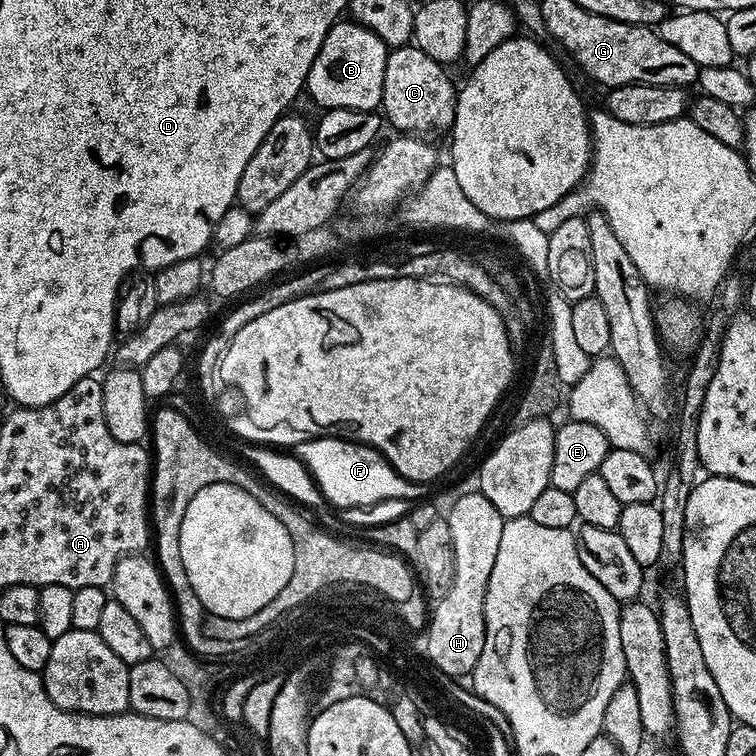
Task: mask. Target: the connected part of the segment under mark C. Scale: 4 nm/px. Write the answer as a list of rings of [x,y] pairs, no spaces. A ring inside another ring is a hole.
[[[405,46],[403,48],[391,49],[386,58],[386,74],[382,82],[382,116],[396,127],[395,131],[400,134],[428,134],[424,132],[447,133],[452,127],[456,117],[456,94],[457,85],[452,85],[448,77],[449,69],[439,64],[430,54],[426,54],[421,48]]]

